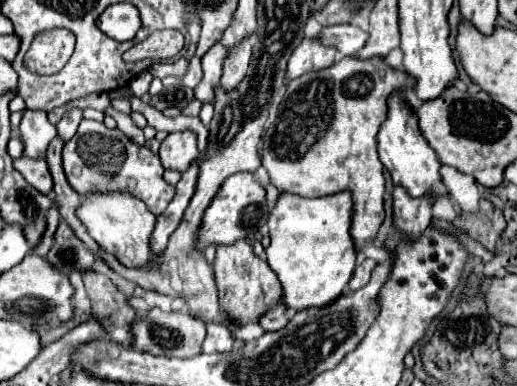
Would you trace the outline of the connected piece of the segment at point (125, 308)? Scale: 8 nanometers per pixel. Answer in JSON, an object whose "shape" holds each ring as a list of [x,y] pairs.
{"shape":[[[96,270],[82,274],[82,282],[90,298],[94,318],[104,318],[106,334],[118,344],[132,346],[132,322],[136,312],[128,304],[128,296],[106,274]]]}

